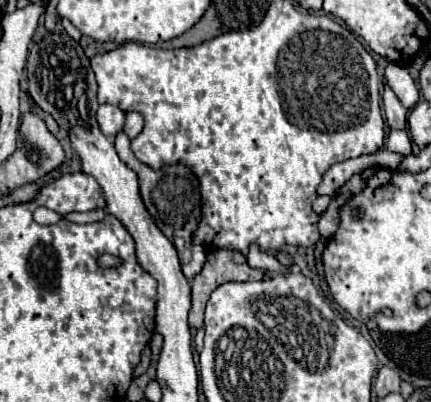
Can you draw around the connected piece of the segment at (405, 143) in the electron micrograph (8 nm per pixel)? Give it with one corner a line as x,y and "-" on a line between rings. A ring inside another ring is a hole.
389,128
389,134
387,134
387,140
385,140
385,148
391,150
391,152
397,152
397,154
411,154
411,138
407,134
407,130
395,130
395,128

